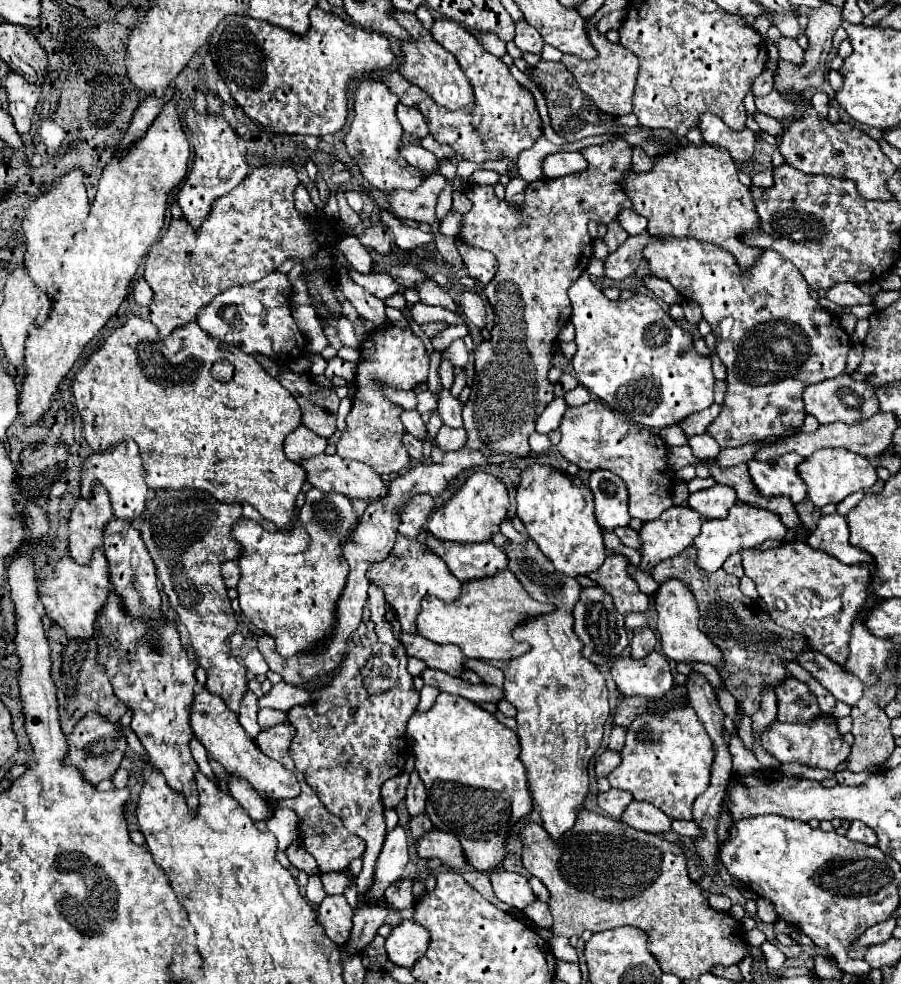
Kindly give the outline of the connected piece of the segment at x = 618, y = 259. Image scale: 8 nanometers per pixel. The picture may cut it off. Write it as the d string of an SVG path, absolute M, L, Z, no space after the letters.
M649 233L629 237L617 251L613 251L605 259L605 277L619 281L633 275L641 261L641 251L643 251L643 245L647 245L647 239L649 239Z

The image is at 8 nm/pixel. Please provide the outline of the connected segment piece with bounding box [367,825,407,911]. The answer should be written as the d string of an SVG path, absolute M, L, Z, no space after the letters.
M397 825L383 843L383 849L379 853L379 859L375 863L375 881L371 889L367 891L367 901L371 905L383 905L389 911L393 909L385 901L385 889L403 875L403 869L407 865L407 835L401 825Z

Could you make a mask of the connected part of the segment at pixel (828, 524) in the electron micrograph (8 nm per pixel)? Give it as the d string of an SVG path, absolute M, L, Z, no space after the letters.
M823 515L817 523L817 529L809 535L809 545L821 549L843 563L873 563L871 555L849 545L849 529L843 515Z

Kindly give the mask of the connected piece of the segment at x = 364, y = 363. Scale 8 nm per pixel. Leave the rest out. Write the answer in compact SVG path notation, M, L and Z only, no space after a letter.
M381 327L371 331L361 345L361 359L355 377L357 395L345 419L345 431L335 443L337 455L367 463L379 475L405 471L409 467L409 455L401 443L403 423L399 423L399 411L403 409L383 397L381 385L391 385L395 389L415 389L427 381L427 373L429 357L425 353L423 341L413 331L403 331L399 327Z

